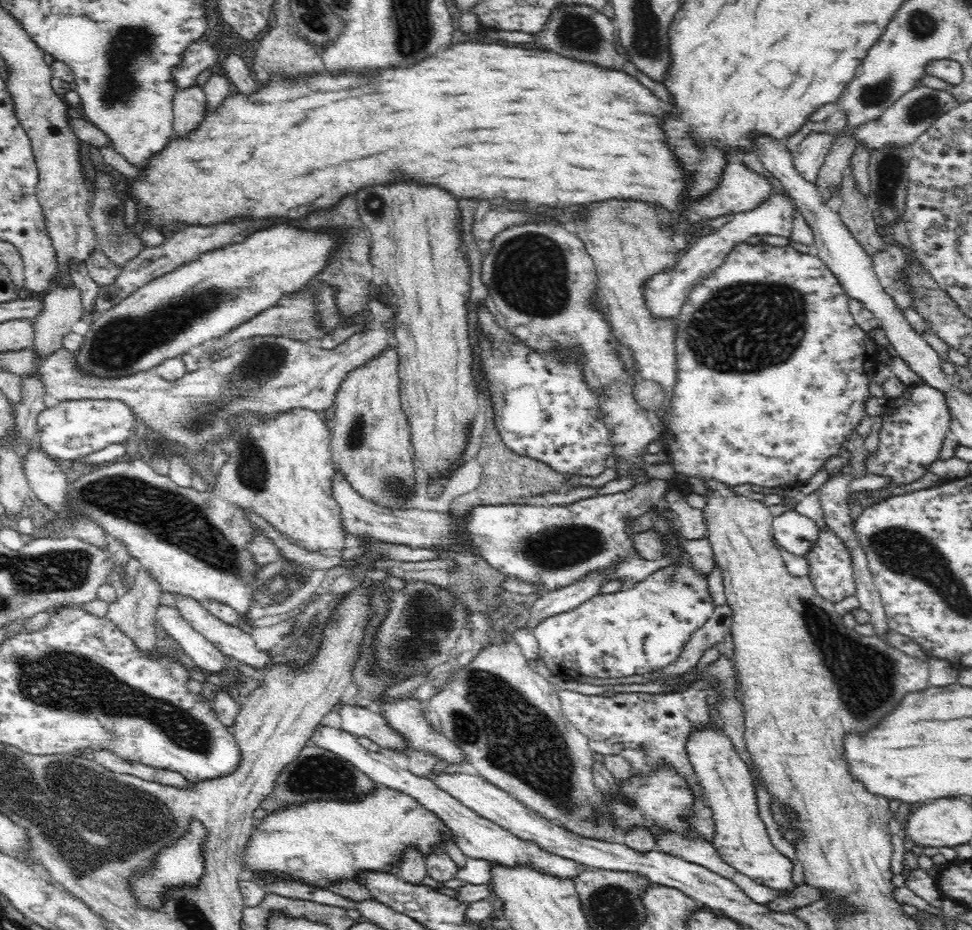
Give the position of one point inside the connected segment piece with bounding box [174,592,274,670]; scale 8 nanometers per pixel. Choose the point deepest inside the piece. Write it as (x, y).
(232, 641)

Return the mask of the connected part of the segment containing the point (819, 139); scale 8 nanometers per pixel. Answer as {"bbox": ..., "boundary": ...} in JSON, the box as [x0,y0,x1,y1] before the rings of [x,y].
{"bbox":[792,129,835,182],"boundary":[[[822,129],[820,132],[811,132],[801,144],[796,152],[792,152],[794,167],[804,179],[814,182],[820,166],[824,164],[827,154],[832,151],[835,138],[828,135]]]}

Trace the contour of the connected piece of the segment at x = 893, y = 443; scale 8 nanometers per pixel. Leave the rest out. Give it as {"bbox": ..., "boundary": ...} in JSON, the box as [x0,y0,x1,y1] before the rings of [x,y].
{"bbox":[865,383,950,484],"boundary":[[[926,383],[911,385],[899,395],[896,408],[884,412],[878,434],[878,448],[867,455],[865,467],[868,473],[888,476],[891,484],[908,484],[920,480],[927,473],[926,466],[938,460],[946,432],[950,429],[950,411],[945,393]]]}

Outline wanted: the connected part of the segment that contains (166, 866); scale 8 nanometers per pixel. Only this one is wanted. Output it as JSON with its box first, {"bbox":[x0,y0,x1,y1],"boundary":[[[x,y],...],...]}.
{"bbox":[134,818,206,908],"boundary":[[[190,818],[190,832],[184,834],[182,840],[178,840],[176,846],[160,852],[160,856],[156,858],[156,868],[150,870],[150,874],[136,878],[134,882],[134,892],[138,896],[138,900],[142,902],[142,906],[148,908],[158,908],[163,903],[162,892],[170,886],[194,885],[204,872],[204,862],[202,862],[202,842],[206,838],[206,828],[204,823],[198,818]]]}

